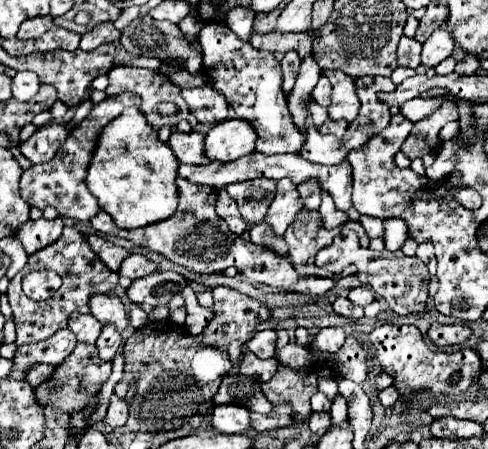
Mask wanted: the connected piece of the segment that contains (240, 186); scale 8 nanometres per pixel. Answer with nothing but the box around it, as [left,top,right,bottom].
[225,179,277,225]

